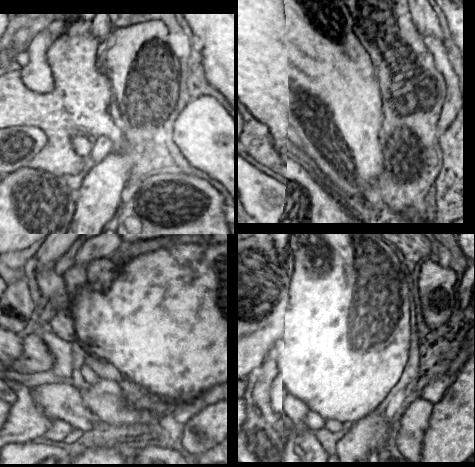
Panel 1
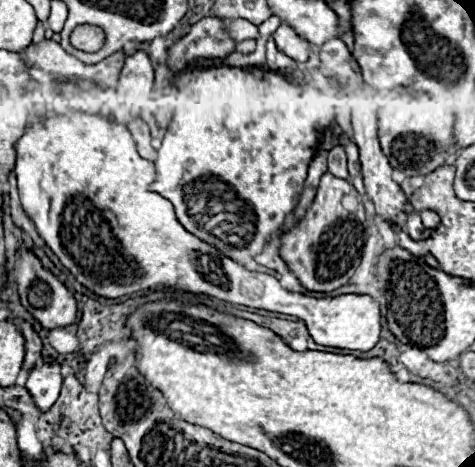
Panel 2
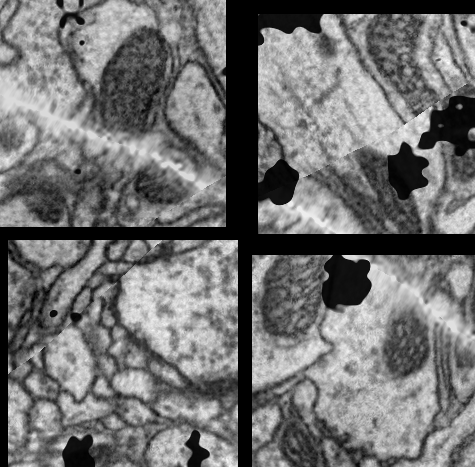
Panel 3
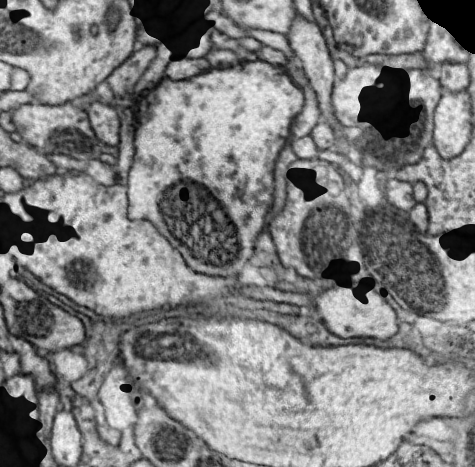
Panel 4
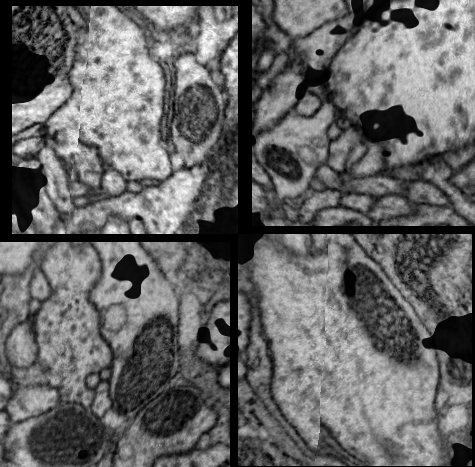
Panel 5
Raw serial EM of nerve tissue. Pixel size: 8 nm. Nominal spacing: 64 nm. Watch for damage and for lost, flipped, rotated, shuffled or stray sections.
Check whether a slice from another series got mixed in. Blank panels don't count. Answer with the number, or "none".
none

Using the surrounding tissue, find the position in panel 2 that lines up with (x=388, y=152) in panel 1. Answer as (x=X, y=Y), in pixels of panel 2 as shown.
(x=150, y=381)

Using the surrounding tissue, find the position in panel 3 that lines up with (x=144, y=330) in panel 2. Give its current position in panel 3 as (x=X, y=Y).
(x=412, y=208)

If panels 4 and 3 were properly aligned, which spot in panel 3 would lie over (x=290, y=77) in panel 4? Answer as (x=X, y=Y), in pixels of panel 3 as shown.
(x=114, y=293)

